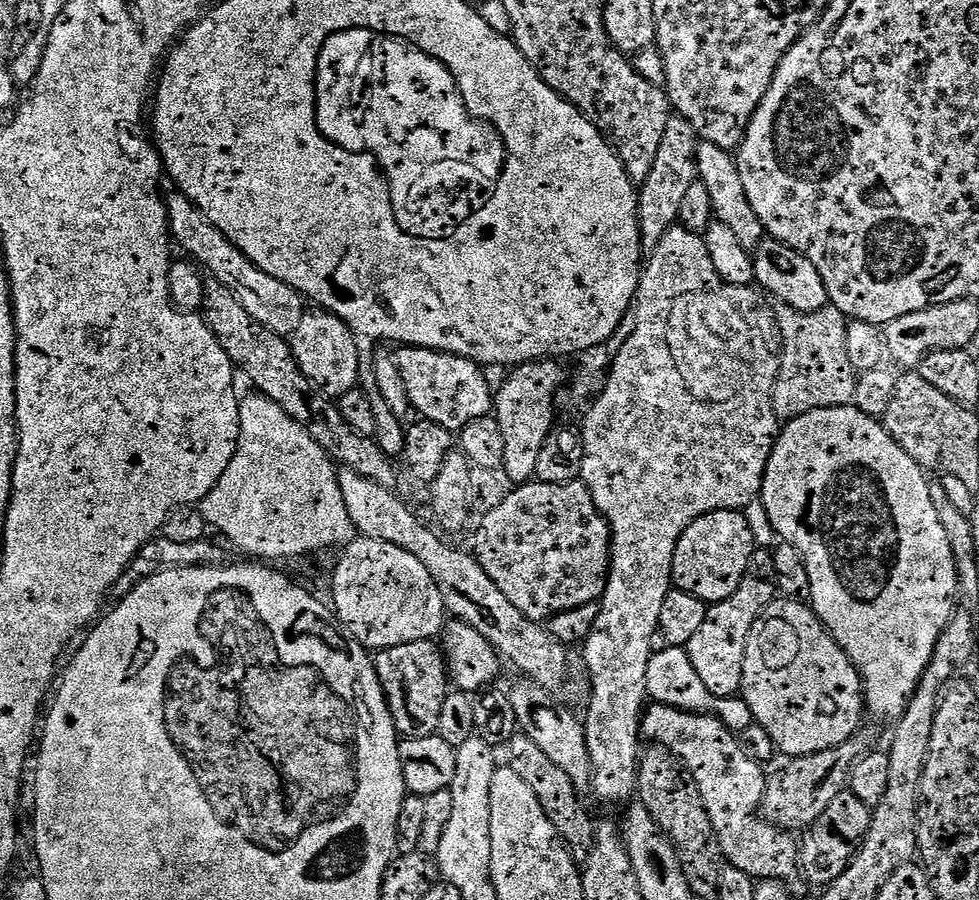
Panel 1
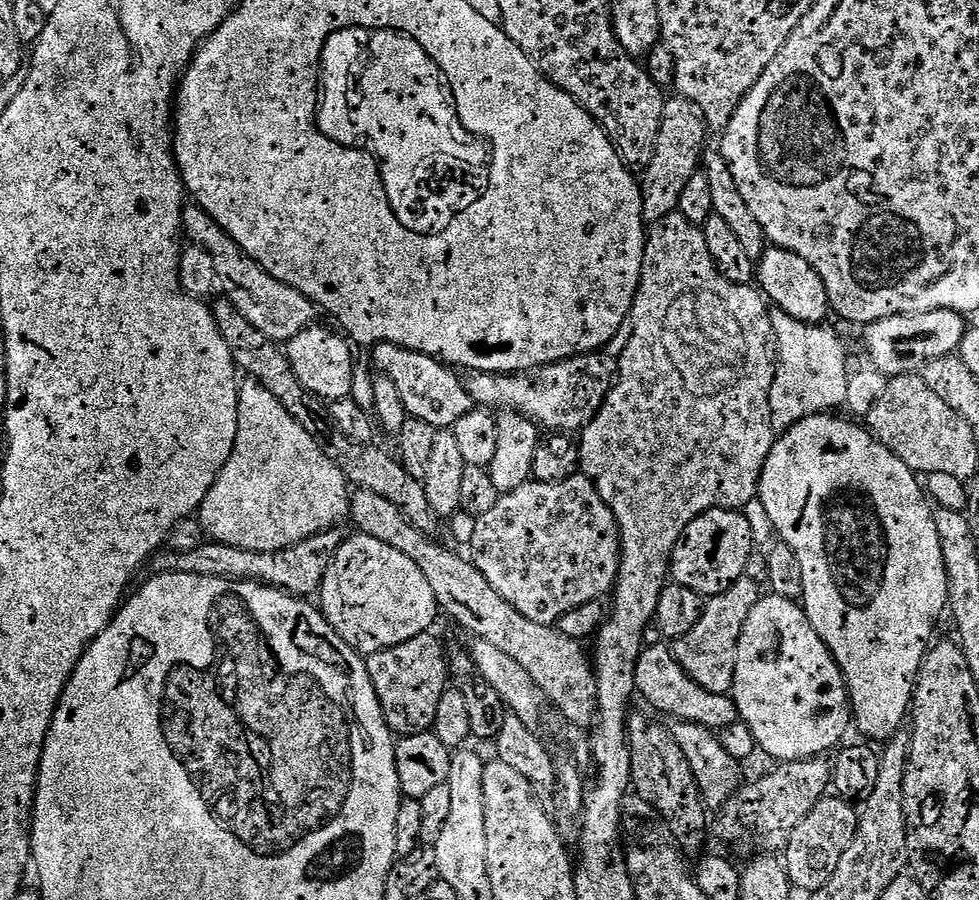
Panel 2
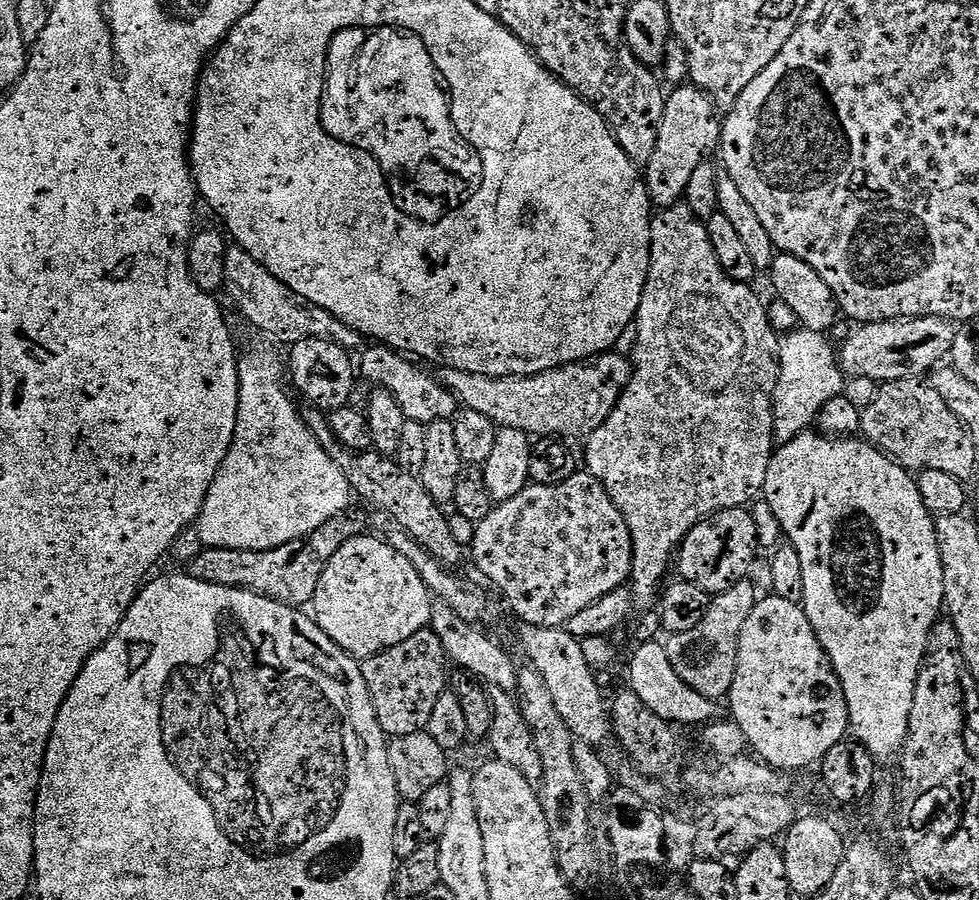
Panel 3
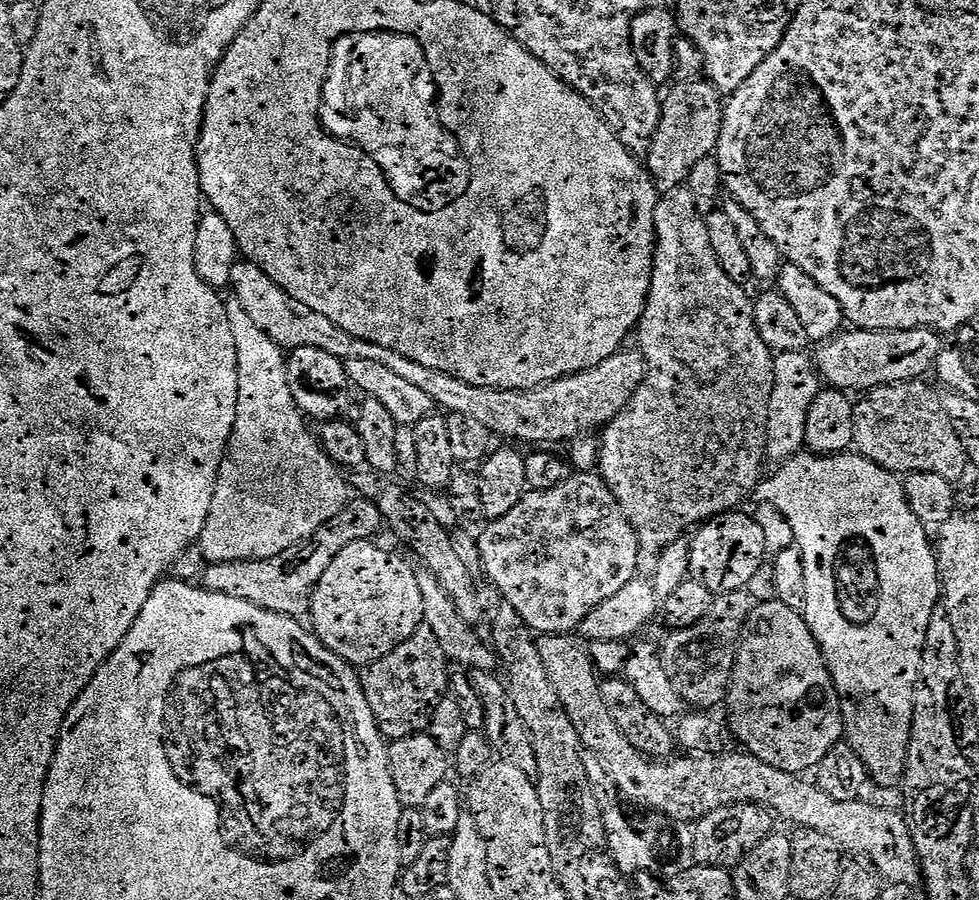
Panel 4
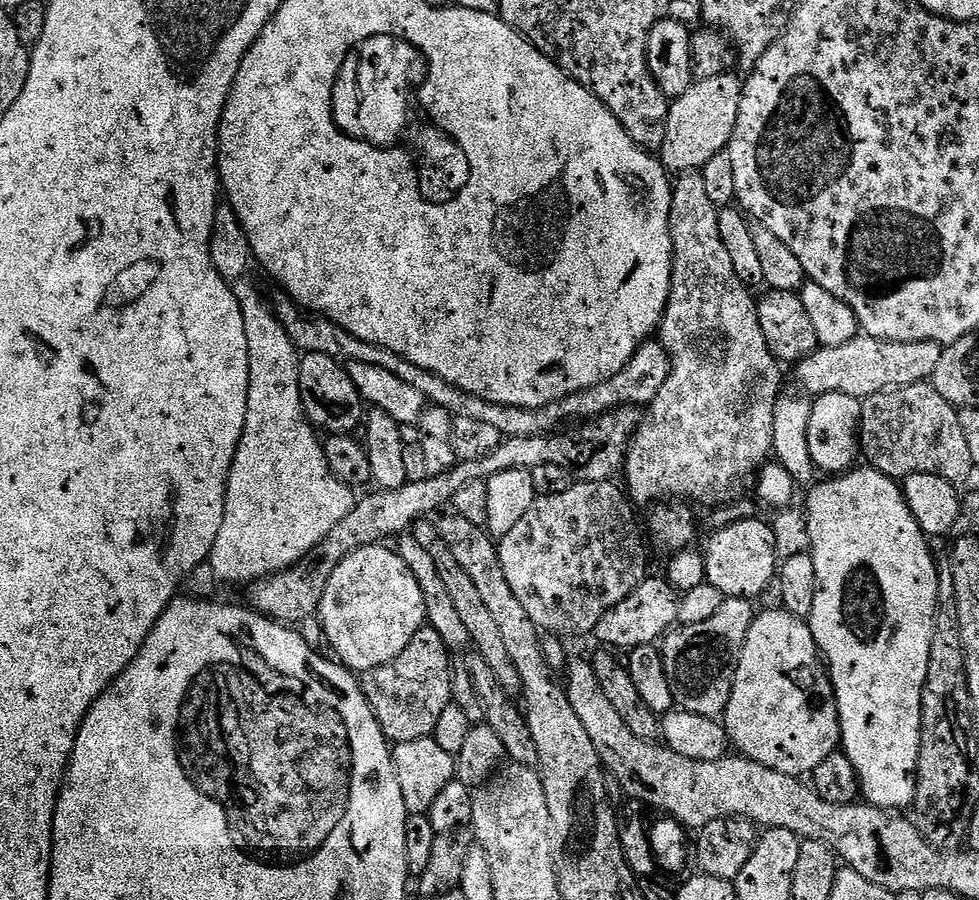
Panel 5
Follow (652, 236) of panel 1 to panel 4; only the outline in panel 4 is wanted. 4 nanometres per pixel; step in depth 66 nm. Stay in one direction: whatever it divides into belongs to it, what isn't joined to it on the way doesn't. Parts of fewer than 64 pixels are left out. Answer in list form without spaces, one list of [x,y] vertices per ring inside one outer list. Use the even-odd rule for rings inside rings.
[[[708,81],[675,83],[671,88],[661,101],[659,128],[646,157],[648,172],[657,191],[662,194],[683,187],[692,168],[715,153],[721,136],[721,122],[724,121],[721,93]]]

